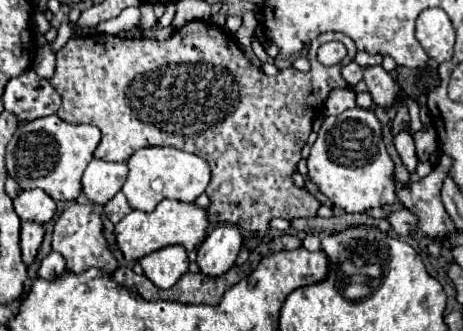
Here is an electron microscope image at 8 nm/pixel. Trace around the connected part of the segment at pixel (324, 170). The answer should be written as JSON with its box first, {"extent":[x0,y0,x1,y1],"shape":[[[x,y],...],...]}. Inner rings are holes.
{"extent":[308,107,396,213],"shape":[[[354,107],[336,117],[326,117],[310,149],[308,175],[316,187],[346,213],[364,213],[366,209],[392,205],[396,201],[394,163],[386,153],[380,121],[374,111]]]}

